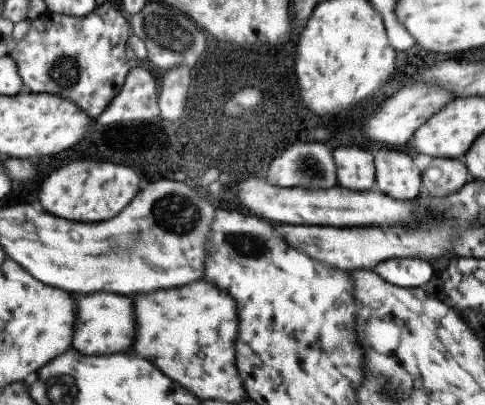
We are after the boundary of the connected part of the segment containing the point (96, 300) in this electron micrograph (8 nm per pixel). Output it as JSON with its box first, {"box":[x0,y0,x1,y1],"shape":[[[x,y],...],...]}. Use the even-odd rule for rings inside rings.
{"box":[74,293,136,355],"shape":[[[92,293],[82,297],[82,321],[78,321],[78,337],[74,337],[74,347],[88,355],[110,355],[126,353],[136,341],[136,309],[130,297],[114,293]]]}

